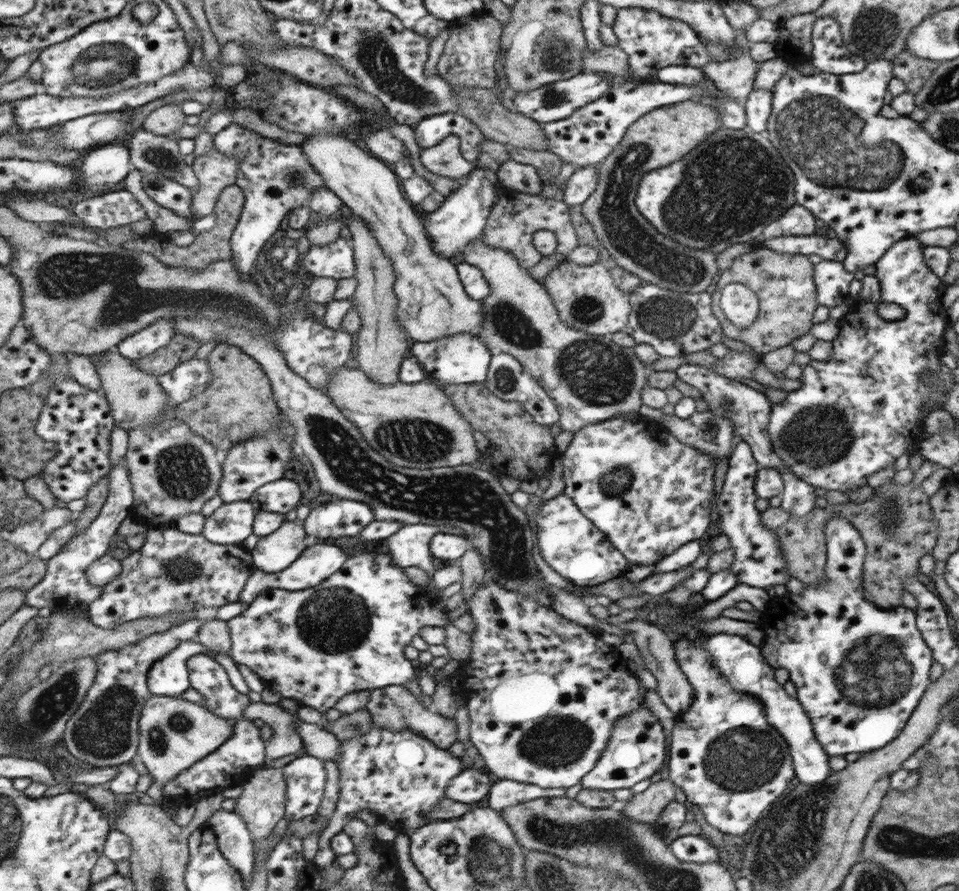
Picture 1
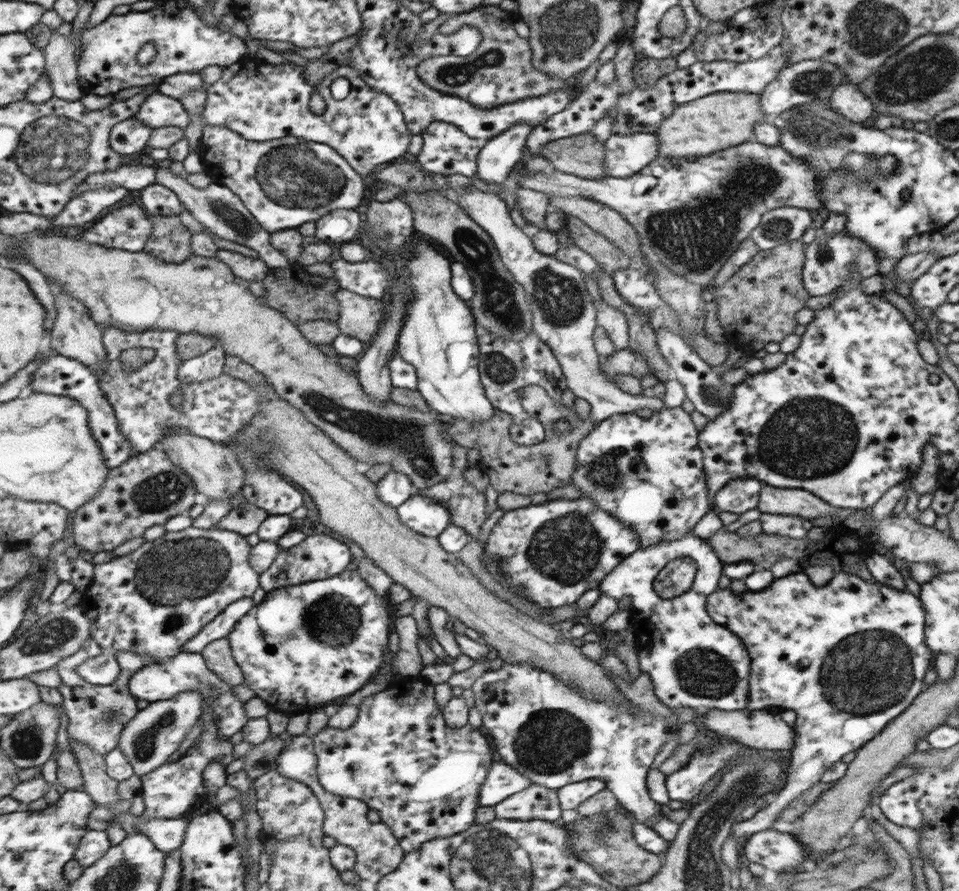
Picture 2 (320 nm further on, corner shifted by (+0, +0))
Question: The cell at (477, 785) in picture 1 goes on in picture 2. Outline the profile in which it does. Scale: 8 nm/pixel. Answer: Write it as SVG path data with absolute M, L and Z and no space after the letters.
M501 761L494 762L479 792L479 806L494 806L516 792L521 792L532 782L516 768Z

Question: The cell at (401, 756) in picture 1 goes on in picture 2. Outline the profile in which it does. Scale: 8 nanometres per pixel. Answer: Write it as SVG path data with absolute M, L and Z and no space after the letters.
M421 676L397 677L387 688L375 695L364 698L359 706L360 713L357 722L347 730L342 728L325 727L320 733L313 737L314 749L318 756L318 775L320 783L333 794L349 798L358 798L366 802L371 809L376 809L380 813L381 820L391 831L391 835L398 840L403 852L413 852L418 850L428 840L435 838L447 838L468 831L475 824L475 816L479 807L479 792L484 784L486 775L490 770L491 750L489 750L489 760L487 760L487 740L481 736L480 728L472 728L465 725L461 728L449 728L445 724L442 709L437 707L433 699L434 686L428 683Z

